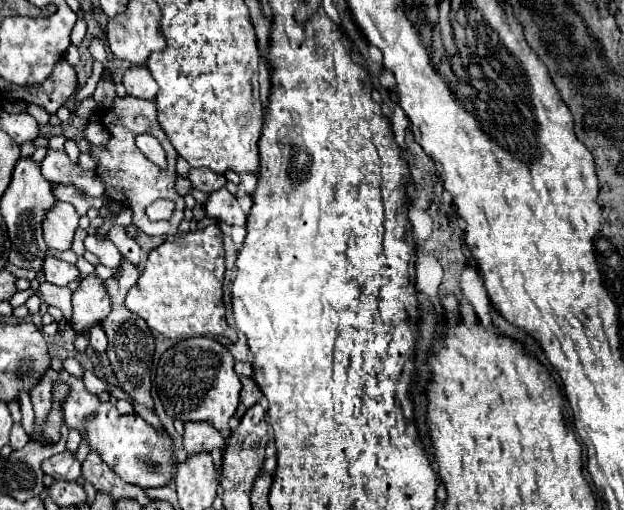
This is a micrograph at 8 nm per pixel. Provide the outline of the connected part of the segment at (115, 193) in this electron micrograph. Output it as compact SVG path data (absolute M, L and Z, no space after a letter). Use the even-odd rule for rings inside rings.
M125 97L125 99L115 99L115 105L107 111L103 111L103 125L107 127L107 131L111 133L109 145L107 147L93 147L89 153L93 155L93 159L97 161L97 175L101 177L101 181L105 183L105 195L111 197L113 201L125 203L133 209L133 225L137 229L141 229L147 235L177 235L179 231L179 223L183 219L183 211L185 211L185 203L183 197L177 195L175 191L175 159L177 159L177 151L173 149L173 145L169 143L167 135L163 133L159 121L157 121L157 107L151 101L145 99L137 99L137 97ZM141 133L151 133L159 139L161 147L165 149L167 155L167 169L159 169L155 163L151 163L135 145L135 137ZM157 199L169 199L175 201L175 211L171 215L169 221L149 221L149 217L145 215L145 207Z

